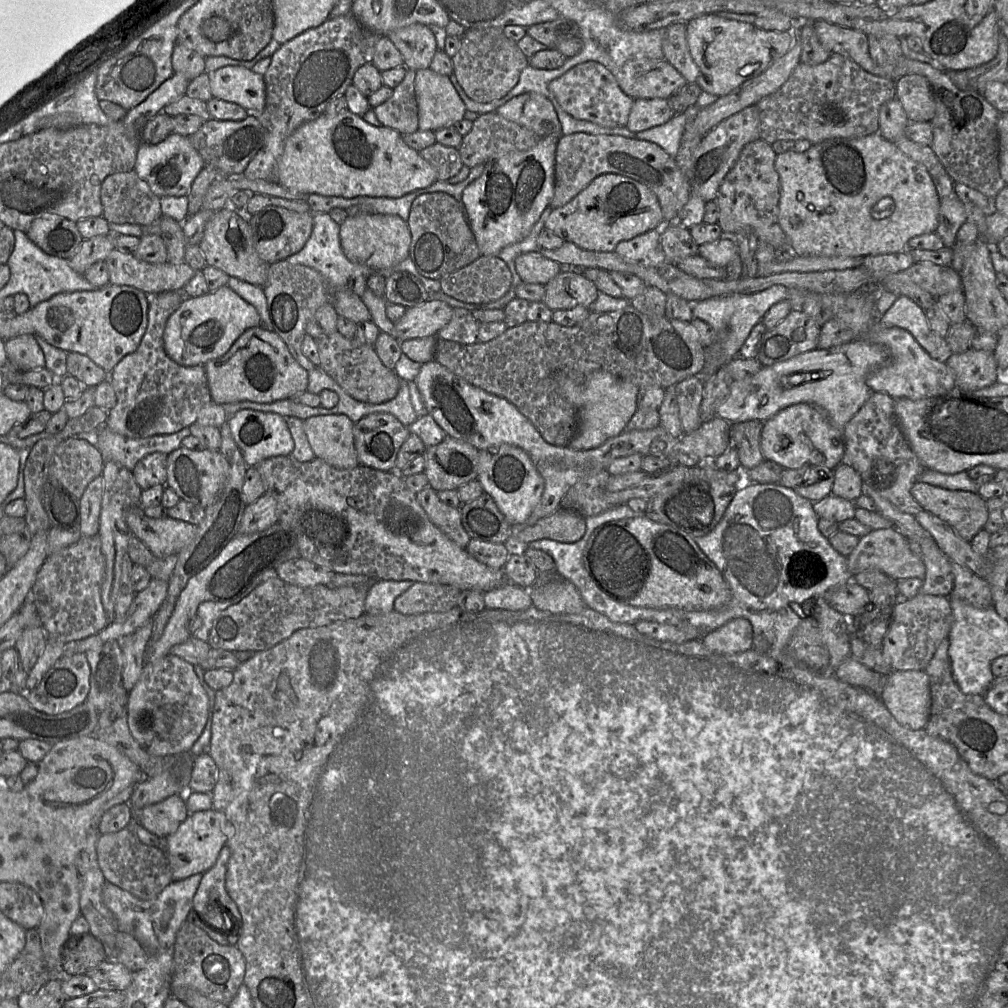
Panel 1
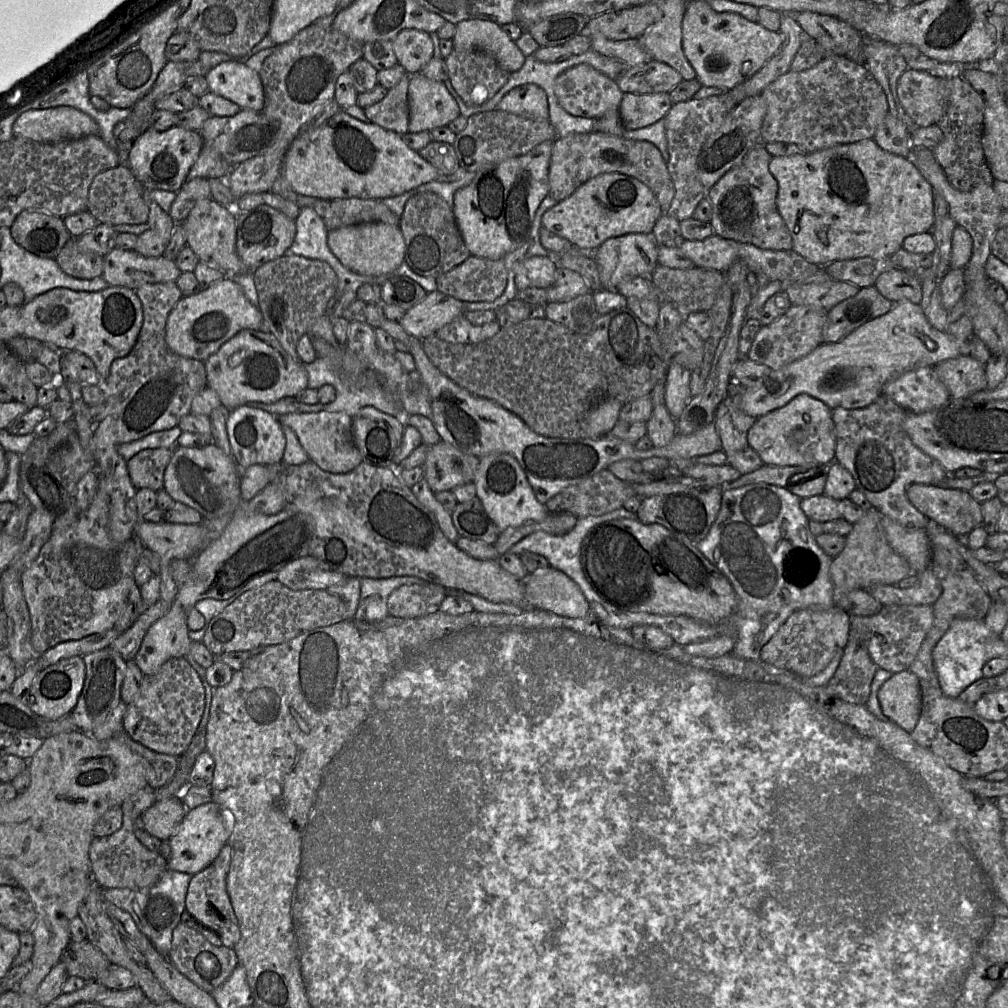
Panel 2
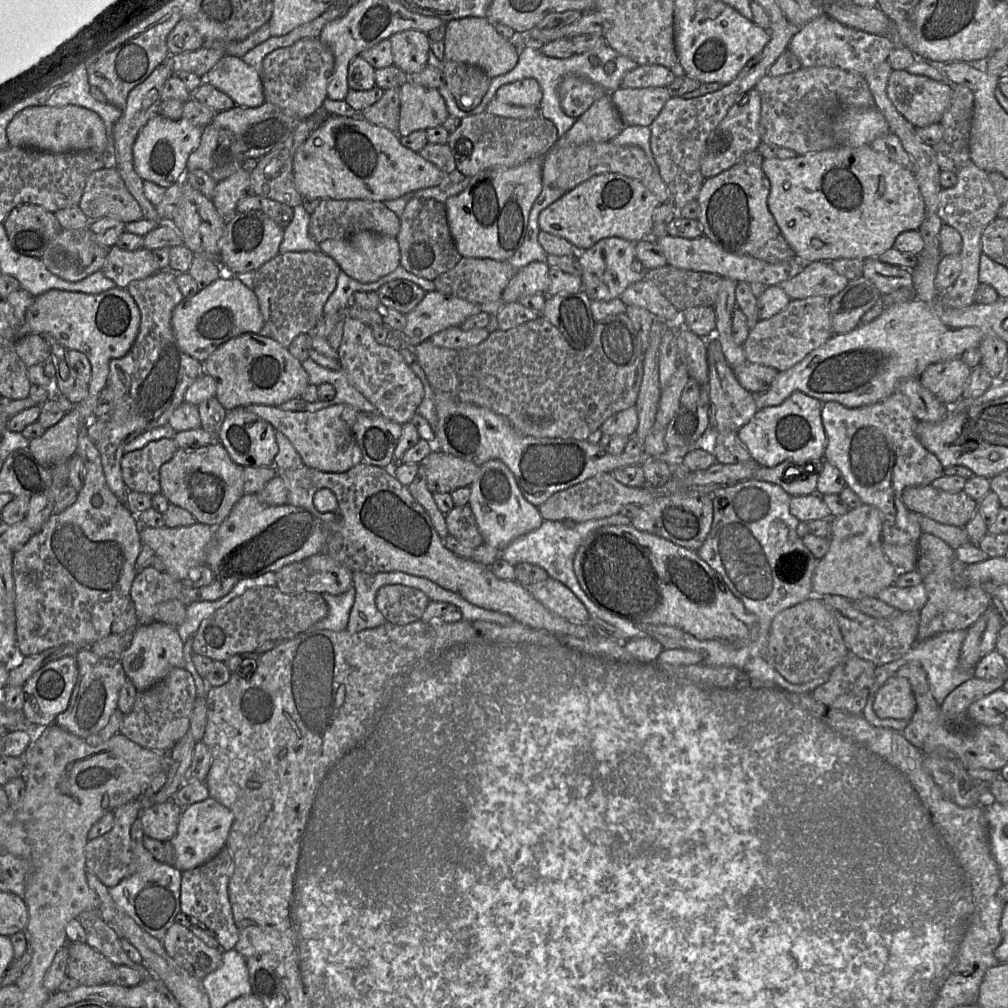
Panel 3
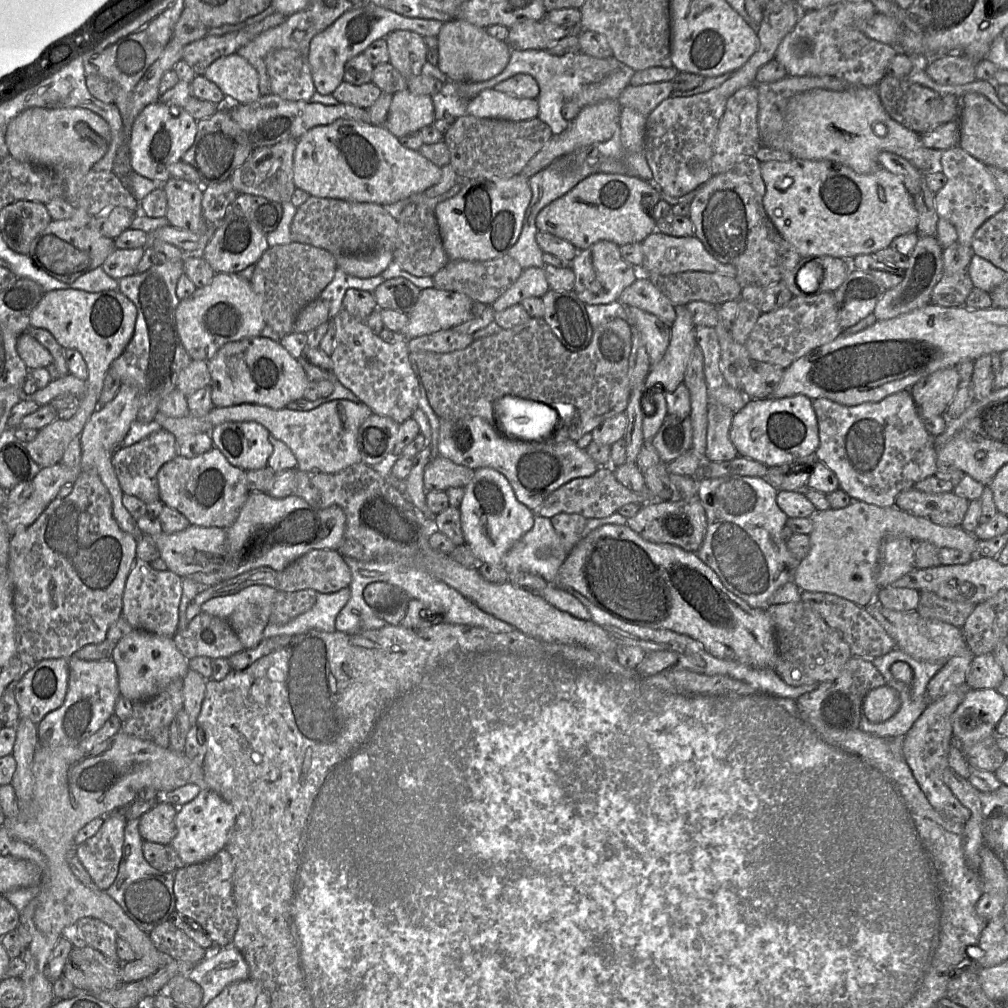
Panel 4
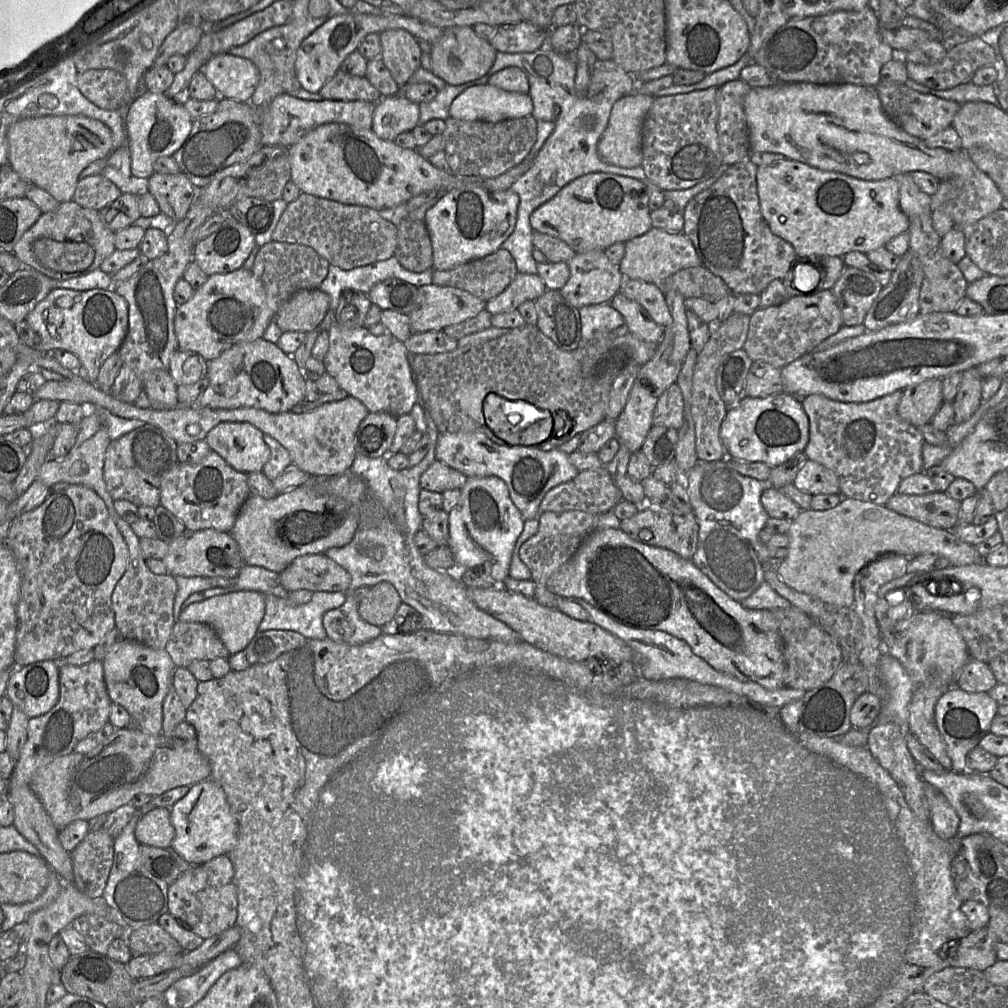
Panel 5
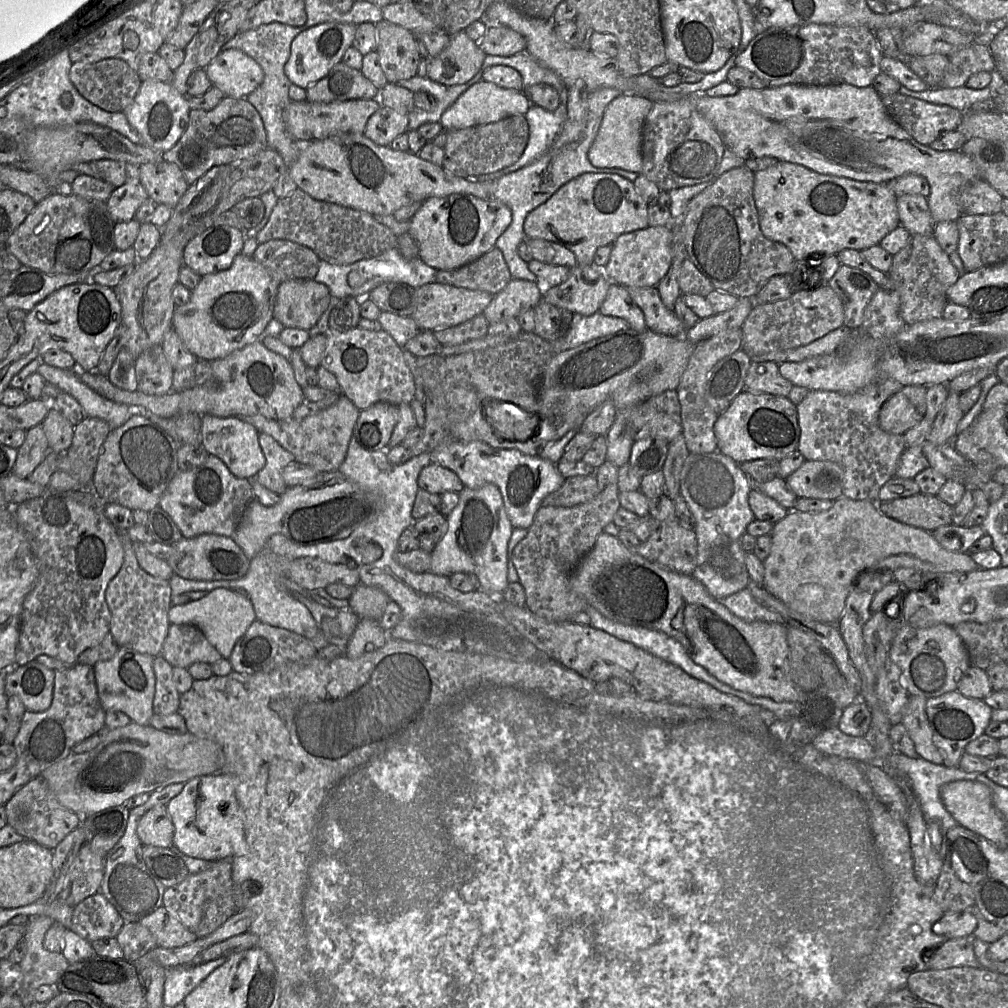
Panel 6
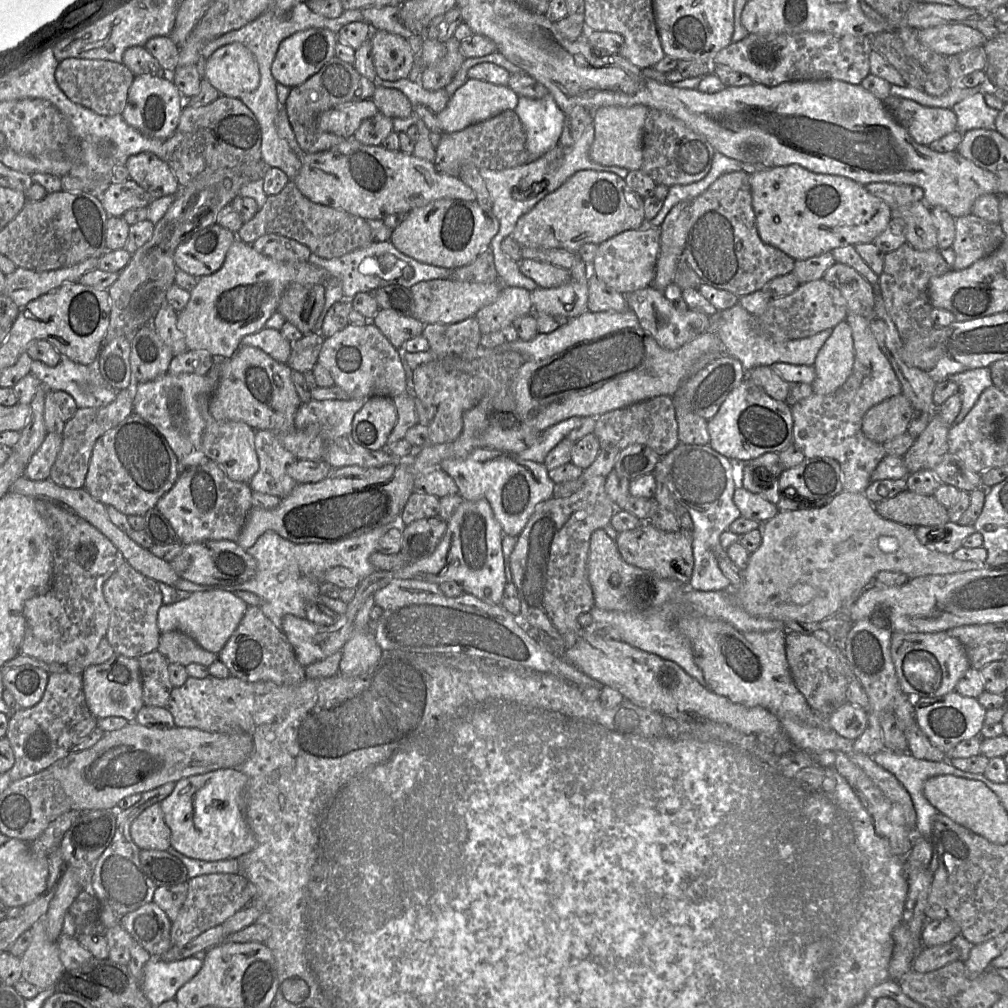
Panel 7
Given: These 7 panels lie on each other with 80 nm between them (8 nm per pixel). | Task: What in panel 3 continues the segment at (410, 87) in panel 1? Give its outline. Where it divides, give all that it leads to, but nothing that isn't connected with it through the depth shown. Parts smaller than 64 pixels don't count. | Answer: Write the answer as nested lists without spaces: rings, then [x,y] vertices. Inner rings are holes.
[[[400,88],[385,90],[376,103],[360,113],[360,118],[397,133],[400,117]]]

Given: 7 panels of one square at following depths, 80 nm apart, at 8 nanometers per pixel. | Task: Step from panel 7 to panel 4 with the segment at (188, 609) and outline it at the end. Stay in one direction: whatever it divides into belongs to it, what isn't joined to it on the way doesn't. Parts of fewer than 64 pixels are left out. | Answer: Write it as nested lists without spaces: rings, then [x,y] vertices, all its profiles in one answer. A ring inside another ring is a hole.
[[[251,586],[232,595],[208,600],[201,605],[201,613],[227,621],[242,643],[243,651],[250,650],[263,639],[262,632],[269,623],[271,603],[276,591],[268,586]]]

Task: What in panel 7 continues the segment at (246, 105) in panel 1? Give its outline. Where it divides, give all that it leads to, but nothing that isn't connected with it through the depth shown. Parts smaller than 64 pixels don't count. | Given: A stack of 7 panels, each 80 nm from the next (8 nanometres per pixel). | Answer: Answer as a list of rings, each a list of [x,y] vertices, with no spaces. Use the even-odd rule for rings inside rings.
[[[241,43],[218,48],[202,63],[202,77],[221,95],[239,98],[254,91],[260,83],[258,62],[253,53]]]

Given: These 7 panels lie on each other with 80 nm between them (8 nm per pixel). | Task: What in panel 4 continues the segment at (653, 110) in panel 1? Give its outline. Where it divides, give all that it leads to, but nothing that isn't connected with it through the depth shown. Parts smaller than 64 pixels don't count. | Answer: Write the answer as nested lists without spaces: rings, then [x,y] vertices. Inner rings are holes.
[[[672,81],[628,85],[617,98],[621,108],[630,108],[647,117],[663,100],[673,92]]]

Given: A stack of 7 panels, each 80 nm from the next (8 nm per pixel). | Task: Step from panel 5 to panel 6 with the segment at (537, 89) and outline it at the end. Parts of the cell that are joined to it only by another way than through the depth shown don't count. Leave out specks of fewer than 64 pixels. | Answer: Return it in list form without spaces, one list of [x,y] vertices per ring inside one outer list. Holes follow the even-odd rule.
[[[526,50],[512,56],[486,55],[481,70],[470,80],[476,83],[482,79],[482,72],[491,66],[504,65],[516,69],[522,76],[524,88],[535,84],[547,84],[559,95],[558,114],[563,114],[563,123],[567,121],[568,88],[563,79],[553,70],[540,64]]]

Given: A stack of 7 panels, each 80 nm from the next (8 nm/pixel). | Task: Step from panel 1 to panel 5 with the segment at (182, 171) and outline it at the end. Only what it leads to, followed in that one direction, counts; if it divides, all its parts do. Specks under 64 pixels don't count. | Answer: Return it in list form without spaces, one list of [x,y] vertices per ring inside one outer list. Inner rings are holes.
[[[144,91],[129,105],[126,119],[126,134],[131,157],[132,175],[148,179],[153,173],[157,159],[172,155],[184,144],[192,129],[193,118],[180,105],[164,93]]]

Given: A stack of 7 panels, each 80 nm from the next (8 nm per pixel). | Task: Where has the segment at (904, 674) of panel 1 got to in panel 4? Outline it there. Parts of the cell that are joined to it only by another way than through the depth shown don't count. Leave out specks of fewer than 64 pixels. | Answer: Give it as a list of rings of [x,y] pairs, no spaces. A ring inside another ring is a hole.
[[[884,684],[870,691],[862,705],[862,715],[870,722],[879,723],[892,718],[901,705],[896,689]]]

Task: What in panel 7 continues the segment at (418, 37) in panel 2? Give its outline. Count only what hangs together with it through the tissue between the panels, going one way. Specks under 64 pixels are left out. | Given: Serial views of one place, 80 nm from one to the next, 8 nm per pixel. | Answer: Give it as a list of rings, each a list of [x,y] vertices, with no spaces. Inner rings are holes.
[[[384,30],[371,33],[372,59],[377,76],[385,81],[409,77],[415,54],[408,39]]]

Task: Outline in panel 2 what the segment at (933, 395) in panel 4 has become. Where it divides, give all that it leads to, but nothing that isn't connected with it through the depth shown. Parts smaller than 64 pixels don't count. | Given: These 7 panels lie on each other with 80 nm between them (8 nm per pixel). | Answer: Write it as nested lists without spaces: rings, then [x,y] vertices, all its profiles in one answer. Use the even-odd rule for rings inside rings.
[[[960,355],[932,366],[949,391],[950,399],[969,397],[986,389],[985,365],[970,355]]]

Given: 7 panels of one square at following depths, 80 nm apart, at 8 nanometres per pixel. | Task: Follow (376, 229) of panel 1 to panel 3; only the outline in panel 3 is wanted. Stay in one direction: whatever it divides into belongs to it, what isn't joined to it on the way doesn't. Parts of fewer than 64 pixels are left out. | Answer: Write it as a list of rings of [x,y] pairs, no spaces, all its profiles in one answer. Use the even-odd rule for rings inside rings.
[[[361,231],[345,239],[329,239],[320,243],[323,253],[333,258],[349,277],[369,283],[391,273],[400,265],[400,250],[396,237],[372,231]]]

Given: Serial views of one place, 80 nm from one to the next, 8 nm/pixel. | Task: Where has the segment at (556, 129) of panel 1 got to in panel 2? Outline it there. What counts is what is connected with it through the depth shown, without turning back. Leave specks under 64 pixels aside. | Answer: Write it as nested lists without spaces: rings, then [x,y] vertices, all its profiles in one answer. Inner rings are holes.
[[[536,84],[517,86],[506,93],[497,110],[534,120],[549,120],[548,101],[545,92]]]

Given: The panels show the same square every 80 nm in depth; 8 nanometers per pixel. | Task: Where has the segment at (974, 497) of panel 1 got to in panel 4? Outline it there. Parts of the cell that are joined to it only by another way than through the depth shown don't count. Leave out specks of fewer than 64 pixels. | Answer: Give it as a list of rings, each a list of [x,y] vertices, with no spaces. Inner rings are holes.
[[[911,487],[897,495],[894,507],[940,526],[955,527],[961,525],[969,502],[953,492],[926,493]]]

